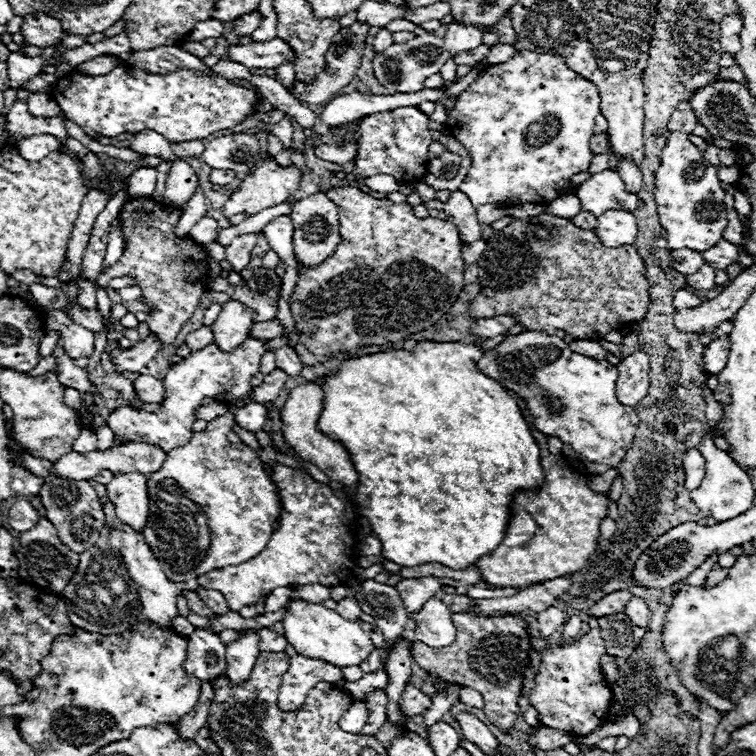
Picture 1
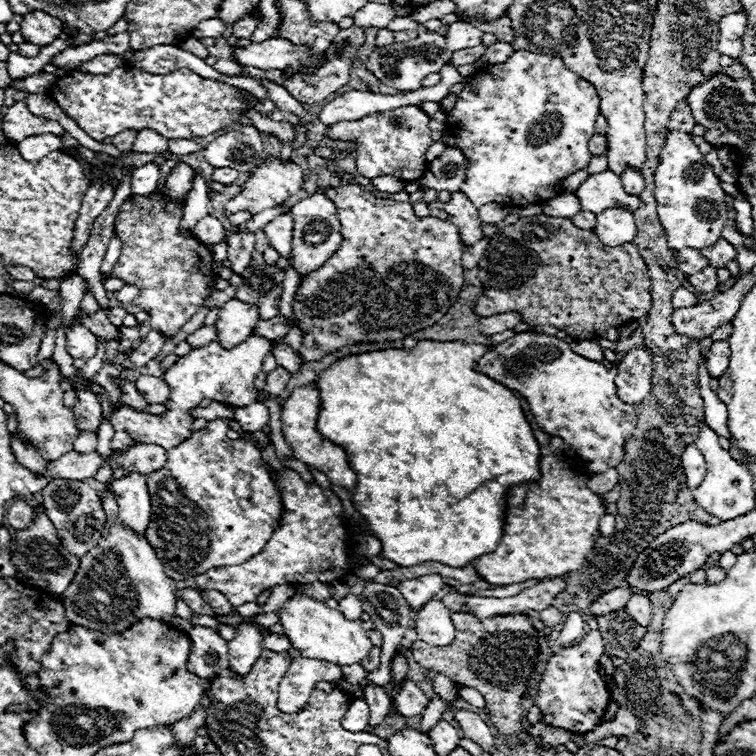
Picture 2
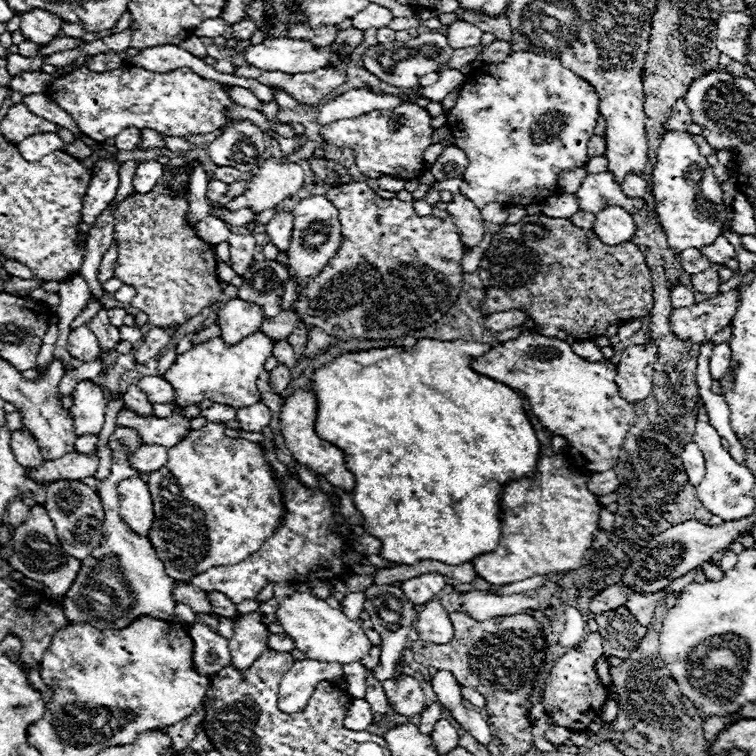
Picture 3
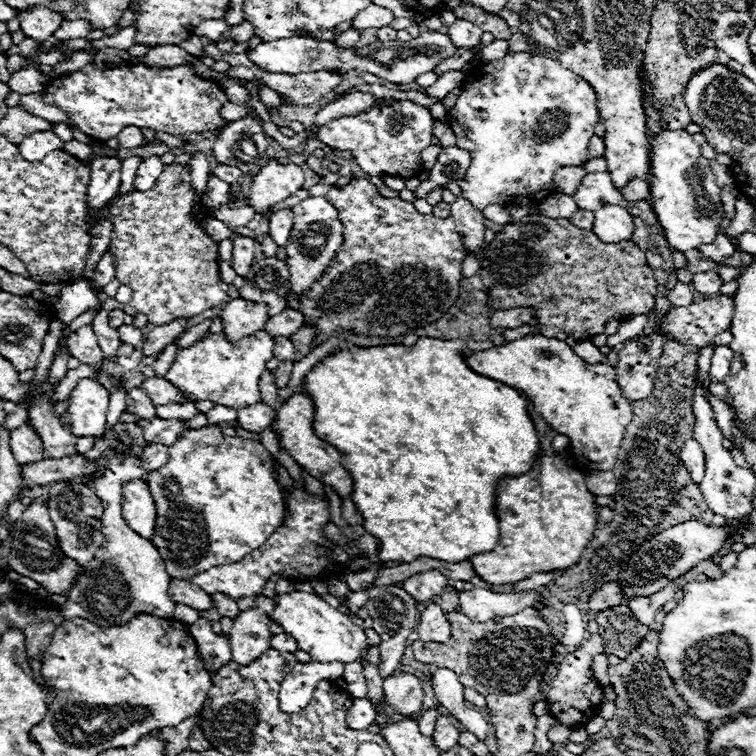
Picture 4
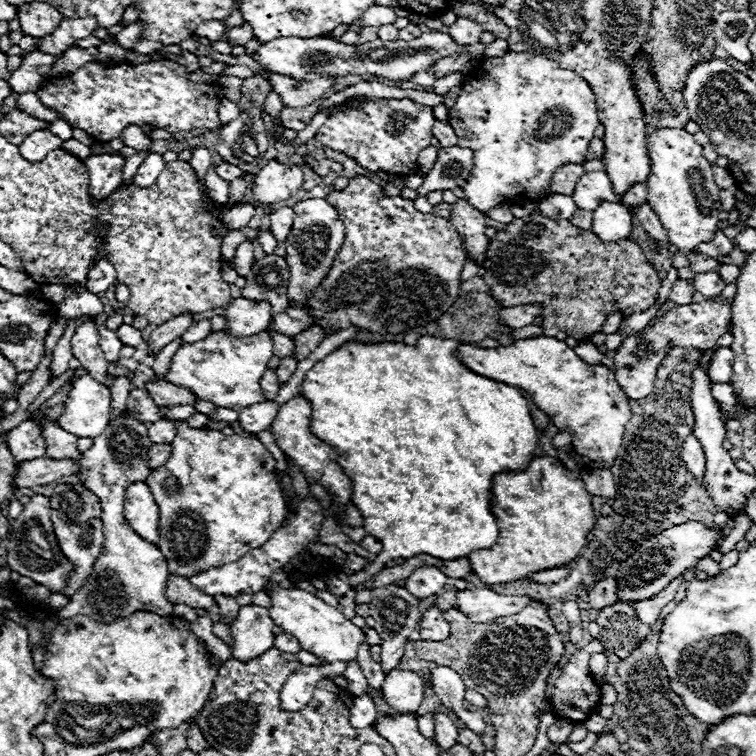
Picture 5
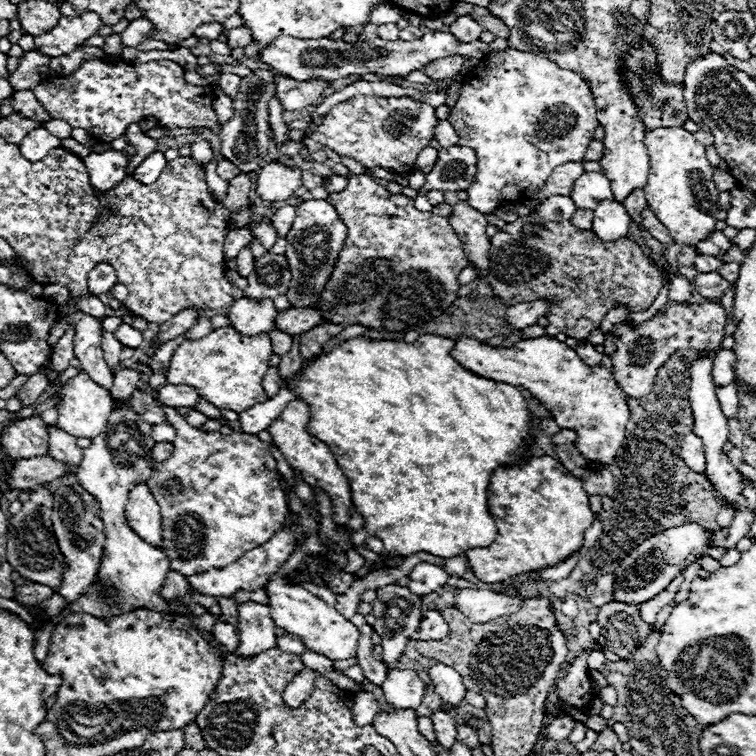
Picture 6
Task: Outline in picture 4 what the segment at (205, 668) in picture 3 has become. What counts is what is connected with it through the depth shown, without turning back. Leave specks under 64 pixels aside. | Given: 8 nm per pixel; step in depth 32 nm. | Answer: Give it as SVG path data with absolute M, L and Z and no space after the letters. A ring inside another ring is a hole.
M200 618L198 622L190 624L190 634L194 636L194 640L198 640L198 656L204 660L206 670L210 672L218 672L222 666L226 666L232 656L230 656L230 644L224 636L218 636L210 622Z

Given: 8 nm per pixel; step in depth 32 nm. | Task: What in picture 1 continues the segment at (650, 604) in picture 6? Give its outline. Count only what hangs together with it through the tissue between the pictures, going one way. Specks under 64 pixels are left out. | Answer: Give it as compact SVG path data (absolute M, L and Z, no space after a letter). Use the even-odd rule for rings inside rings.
M636 596L630 598L630 602L626 606L626 616L630 616L630 622L632 624L638 624L642 628L646 628L648 626L648 620L650 620L650 612L646 610L644 600L640 600Z

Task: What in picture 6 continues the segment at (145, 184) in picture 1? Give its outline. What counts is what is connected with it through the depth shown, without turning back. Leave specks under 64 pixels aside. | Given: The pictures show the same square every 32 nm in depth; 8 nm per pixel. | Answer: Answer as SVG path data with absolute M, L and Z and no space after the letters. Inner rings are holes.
M152 152L136 168L134 180L138 180L140 184L154 184L154 180L160 176L160 172L164 170L164 166L166 166L164 154L162 152Z

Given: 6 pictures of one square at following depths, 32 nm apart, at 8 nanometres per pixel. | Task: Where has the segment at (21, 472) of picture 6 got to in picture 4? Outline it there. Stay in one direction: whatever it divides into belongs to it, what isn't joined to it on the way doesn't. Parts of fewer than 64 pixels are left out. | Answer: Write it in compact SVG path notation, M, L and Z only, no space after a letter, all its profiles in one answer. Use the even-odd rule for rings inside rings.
M82 454L66 456L58 460L40 460L30 466L22 466L24 482L30 486L54 484L66 478L84 478L96 470L96 462L86 460Z

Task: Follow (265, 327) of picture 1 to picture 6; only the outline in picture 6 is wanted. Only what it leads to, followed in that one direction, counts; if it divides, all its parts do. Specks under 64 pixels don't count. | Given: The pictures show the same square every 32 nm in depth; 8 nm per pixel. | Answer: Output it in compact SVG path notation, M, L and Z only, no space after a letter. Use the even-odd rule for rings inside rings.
M288 308L276 316L276 326L278 330L294 336L302 334L314 326L322 324L322 316L314 308Z

